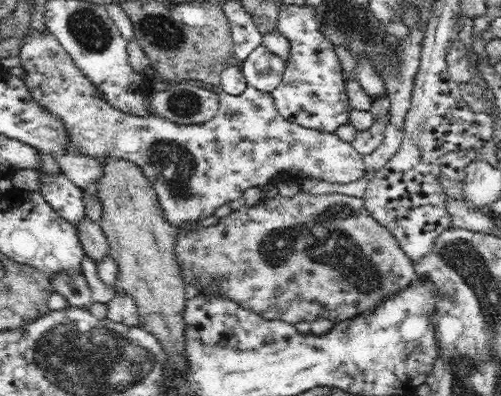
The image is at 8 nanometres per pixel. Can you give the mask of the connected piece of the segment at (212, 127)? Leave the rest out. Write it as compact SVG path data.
M46 29L45 32L27 33L22 42L21 66L25 70L25 86L35 102L59 116L70 136L68 151L81 152L99 160L105 157L128 159L143 168L145 175L157 192L163 208L163 216L170 224L191 225L198 220L211 217L224 203L242 197L249 187L262 187L272 179L301 181L313 178L329 183L351 183L363 177L364 156L353 148L353 144L341 141L335 133L327 133L303 127L283 118L275 106L271 93L247 85L242 94L221 91L219 107L214 118L202 124L178 124L157 114L136 116L123 113L97 95L94 84L75 66L72 57L64 51L59 41Z

